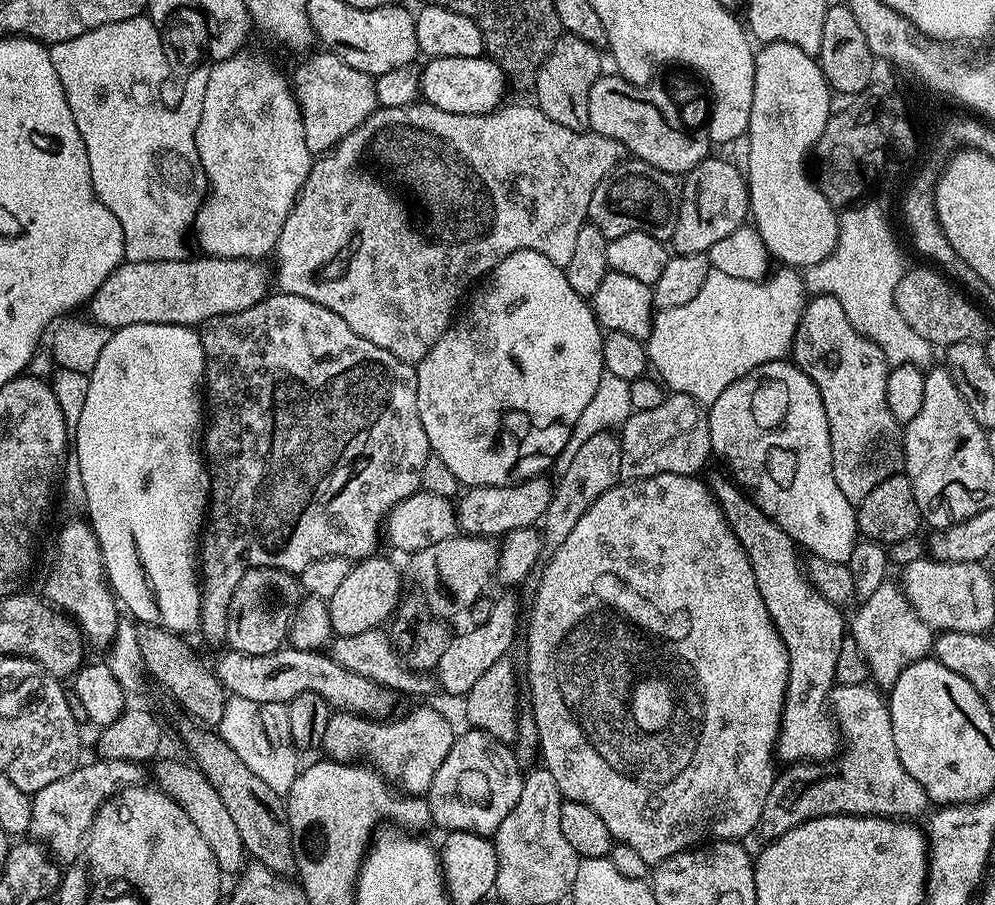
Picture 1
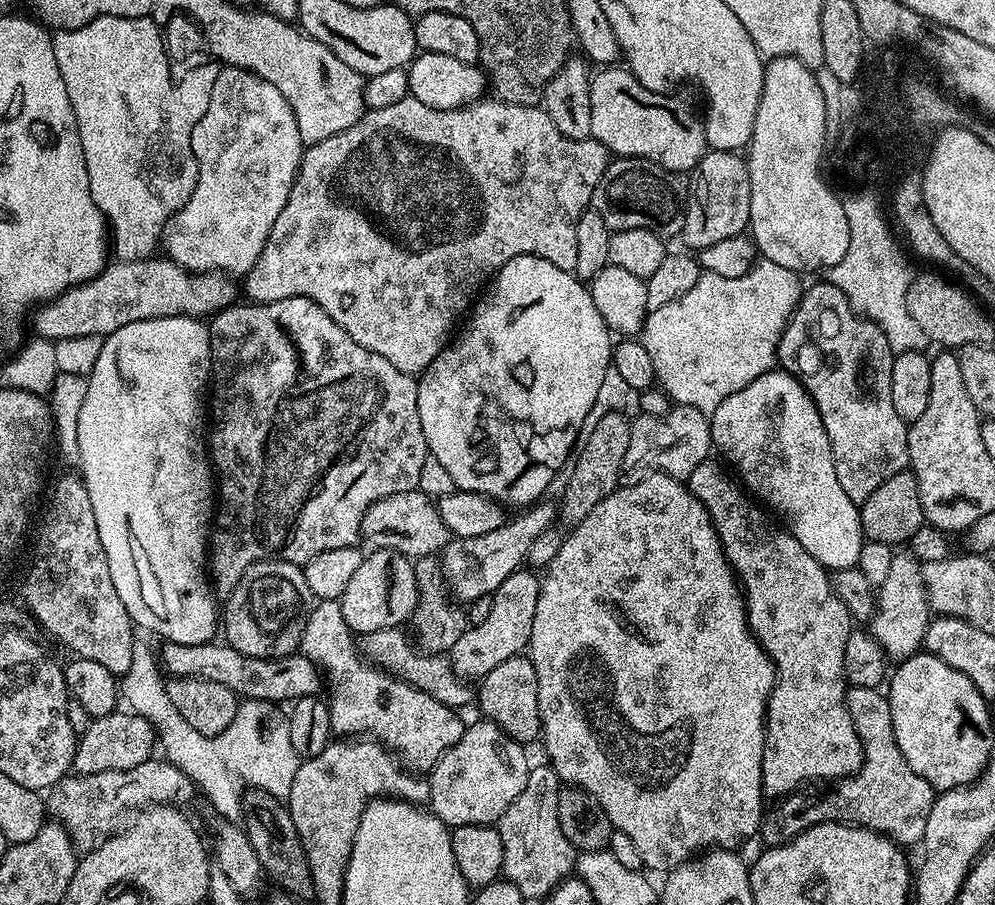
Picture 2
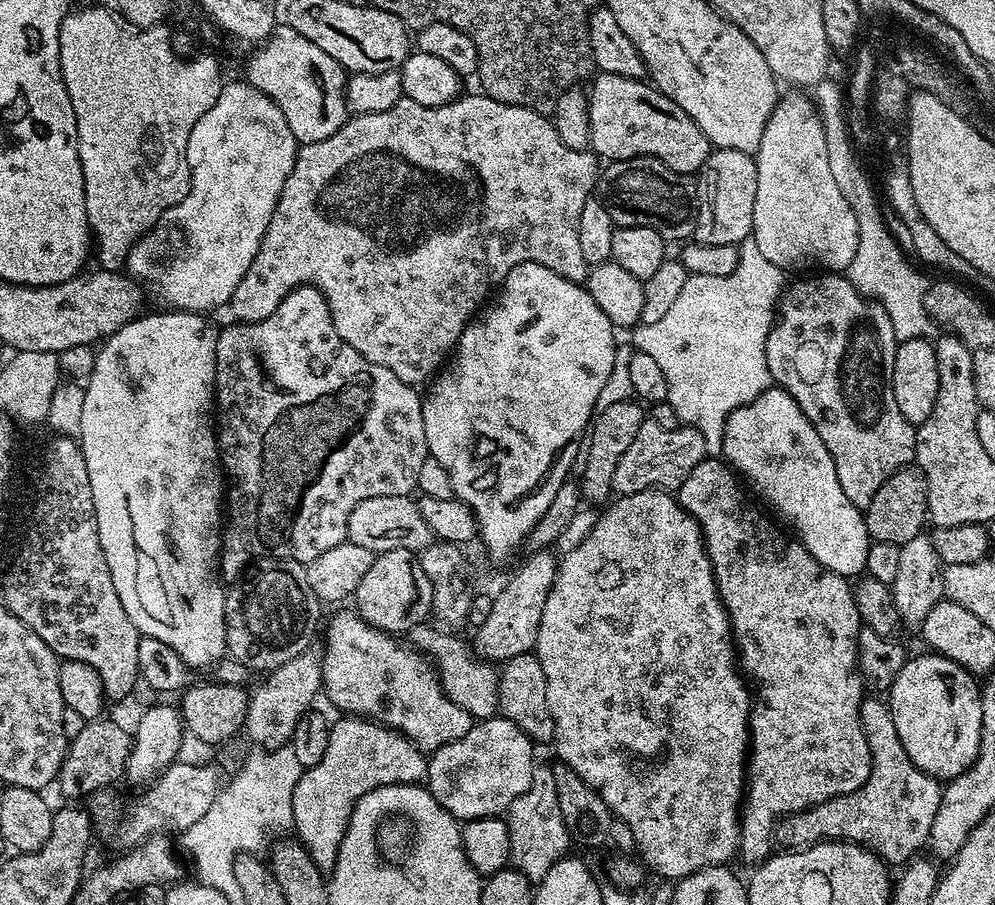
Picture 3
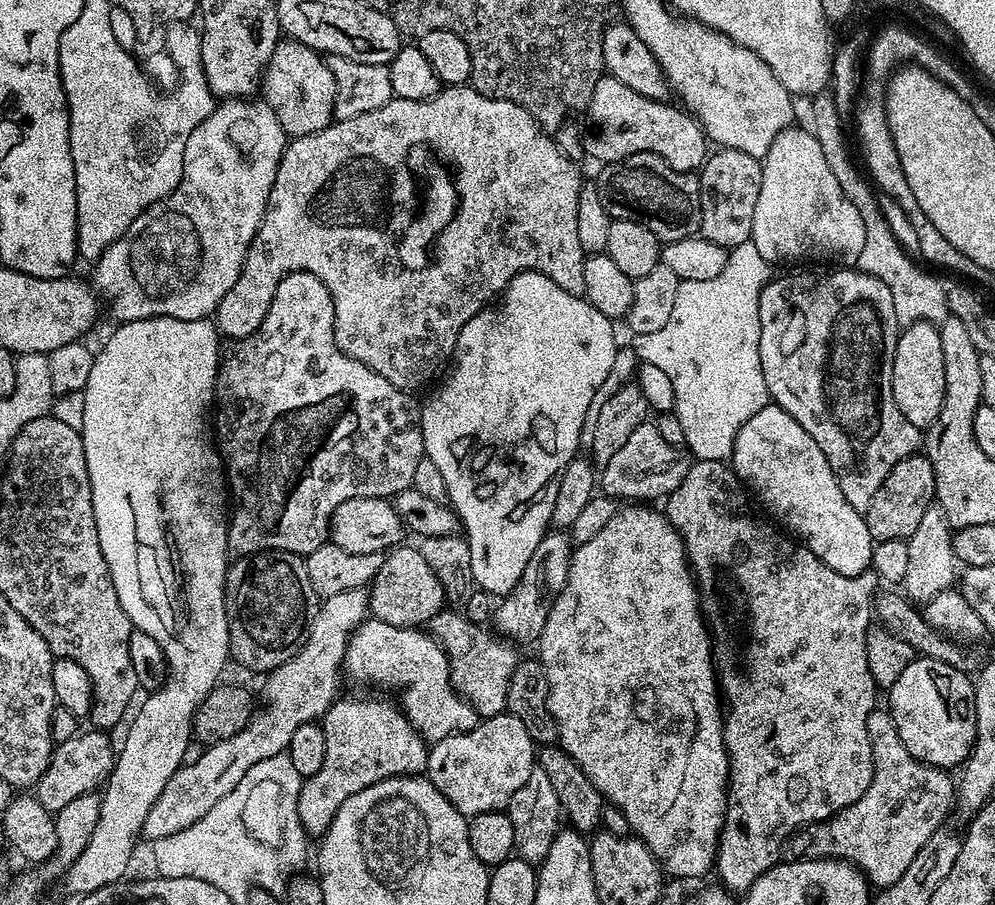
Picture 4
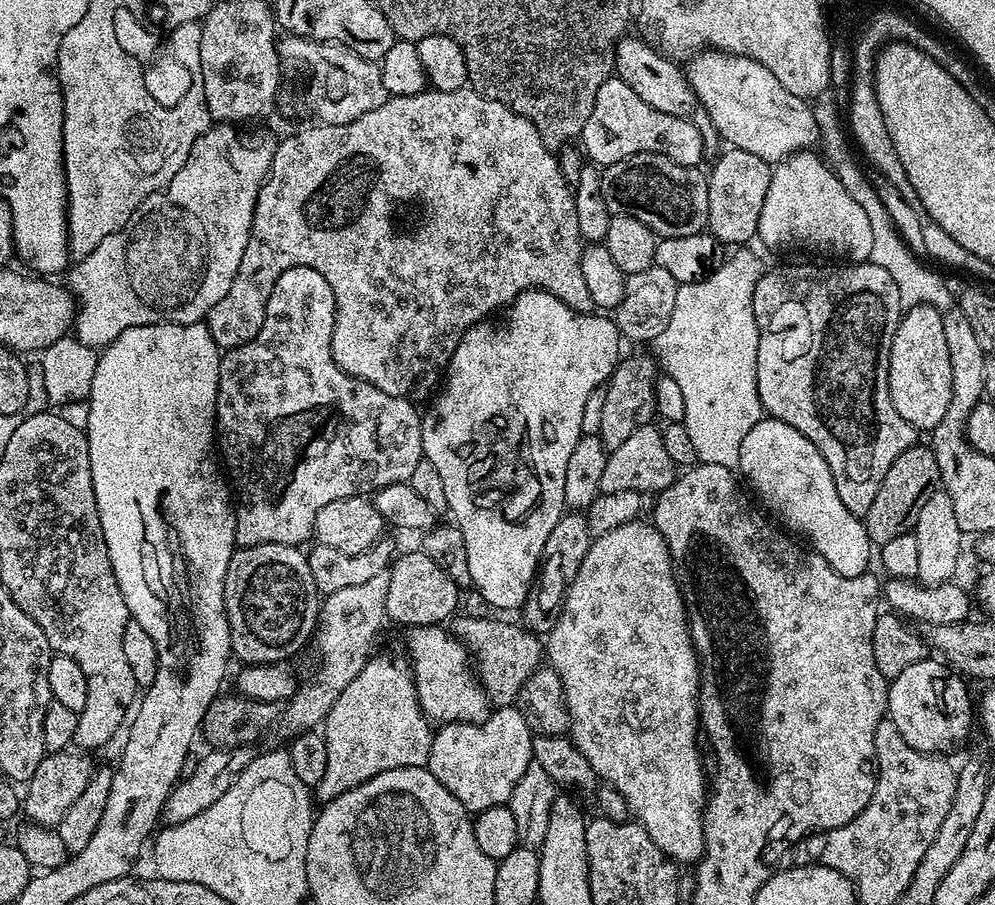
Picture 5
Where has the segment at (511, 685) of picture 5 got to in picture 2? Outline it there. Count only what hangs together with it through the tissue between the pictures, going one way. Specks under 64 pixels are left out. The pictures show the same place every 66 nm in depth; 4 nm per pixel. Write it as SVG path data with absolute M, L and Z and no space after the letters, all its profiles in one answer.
M401 627L367 632L361 637L361 653L366 660L377 667L381 667L385 672L391 673L397 679L407 681L408 684L412 684L416 689L430 694L432 698L437 699L438 702L448 708L460 710L463 709L462 706L468 705L471 700L473 703L473 687L453 670L451 659L444 654L417 652L409 635L407 638L403 632L404 630Z

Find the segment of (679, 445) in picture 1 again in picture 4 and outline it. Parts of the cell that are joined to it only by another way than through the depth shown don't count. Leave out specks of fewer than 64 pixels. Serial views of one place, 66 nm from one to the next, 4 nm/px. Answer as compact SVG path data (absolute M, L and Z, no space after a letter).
M647 420L630 434L611 461L603 465L598 482L601 491L615 500L630 498L632 502L656 502L652 500L667 498L682 484L691 463L691 457L685 449L663 440L655 423Z

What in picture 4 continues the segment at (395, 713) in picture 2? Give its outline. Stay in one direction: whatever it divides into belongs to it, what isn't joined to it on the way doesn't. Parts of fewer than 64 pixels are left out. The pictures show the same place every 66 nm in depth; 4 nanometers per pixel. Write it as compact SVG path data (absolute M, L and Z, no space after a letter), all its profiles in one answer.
M365 618L348 638L343 671L347 679L349 676L360 684L372 683L380 688L393 688L394 691L400 692L398 703L425 742L435 742L453 736L456 732L469 732L481 721L480 715L463 697L457 695L451 684L451 670L442 644L420 628L399 628L390 626L390 622Z

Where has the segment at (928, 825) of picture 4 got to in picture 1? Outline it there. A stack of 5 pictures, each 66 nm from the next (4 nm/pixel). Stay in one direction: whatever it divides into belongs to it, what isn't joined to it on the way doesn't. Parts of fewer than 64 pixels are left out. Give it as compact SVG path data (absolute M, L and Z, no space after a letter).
M865 682L854 686L836 684L830 697L830 711L838 721L840 735L846 747L839 755L827 762L796 762L791 766L785 767L788 769L785 772L783 769L777 775L776 781L772 783L770 795L766 797L766 806L762 806L762 818L758 829L758 836L761 836L761 841L771 842L782 838L782 834L786 834L786 830L794 830L806 823L807 820L819 820L821 818L895 818L907 821L909 819L908 816L920 816L924 812L924 807L929 807L930 801L928 795L924 793L924 788L918 786L918 782L914 782L914 778L910 778L910 774L906 774L906 766L902 766L902 758L898 758L898 746L894 746L894 726L890 722L890 710L888 709L887 699L871 683Z

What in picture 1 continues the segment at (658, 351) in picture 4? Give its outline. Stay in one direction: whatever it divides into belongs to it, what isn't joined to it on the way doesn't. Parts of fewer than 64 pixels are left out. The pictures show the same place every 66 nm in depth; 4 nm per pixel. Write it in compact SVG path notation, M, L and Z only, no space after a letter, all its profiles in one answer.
M782 266L764 280L733 278L709 267L698 295L683 306L659 309L646 341L647 359L660 374L659 379L673 392L694 397L703 404L716 401L726 387L766 362L783 360L792 351L794 334L804 313L808 292L803 275L793 267Z

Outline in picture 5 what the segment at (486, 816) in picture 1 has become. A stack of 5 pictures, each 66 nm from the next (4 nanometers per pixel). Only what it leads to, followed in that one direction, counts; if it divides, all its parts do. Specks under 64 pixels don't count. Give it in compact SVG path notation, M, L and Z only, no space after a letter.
M497 707L480 724L446 724L435 729L430 746L430 758L426 767L462 802L469 814L482 810L490 810L499 804L507 805L514 794L514 786L518 786L518 778L526 774L526 766L533 764L532 740L534 733L528 728L526 718L519 707Z

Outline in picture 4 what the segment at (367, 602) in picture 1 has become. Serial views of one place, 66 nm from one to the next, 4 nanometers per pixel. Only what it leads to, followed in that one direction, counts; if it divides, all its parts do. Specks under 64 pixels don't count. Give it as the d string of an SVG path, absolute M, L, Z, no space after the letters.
M397 546L387 553L382 562L382 570L374 577L370 585L370 612L373 617L382 622L390 622L390 626L399 628L420 628L427 625L445 607L444 588L435 576L434 570L426 564L426 559L420 553L419 547L404 548Z

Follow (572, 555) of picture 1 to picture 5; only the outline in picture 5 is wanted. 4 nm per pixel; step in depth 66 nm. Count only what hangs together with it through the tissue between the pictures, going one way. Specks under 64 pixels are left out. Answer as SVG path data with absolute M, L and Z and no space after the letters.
M635 518L620 524L616 529L595 537L591 541L589 549L586 550L586 558L582 558L582 562L578 566L578 570L568 582L568 587L564 594L564 603L562 611L557 615L556 624L551 632L546 636L546 660L551 668L558 674L558 678L562 682L562 690L564 691L564 705L568 708L568 732L570 739L576 744L578 750L585 756L586 762L590 764L593 772L605 785L614 790L618 790L618 794L622 794L622 798L626 798L628 803L629 813L634 817L635 823L641 824L646 830L646 834L650 834L650 838L654 838L654 846L658 846L658 850L662 850L662 854L666 854L671 860L676 861L677 865L689 866L695 865L699 861L700 855L704 853L704 805L706 803L706 772L704 776L704 760L700 757L700 744L696 741L696 735L699 737L702 732L700 722L700 661L696 654L696 647L692 645L692 635L688 629L688 611L684 609L684 596L680 592L681 581L678 579L674 565L672 563L672 555L668 549L668 544L662 538L662 534L657 530L655 523L647 522L643 524L640 518Z

